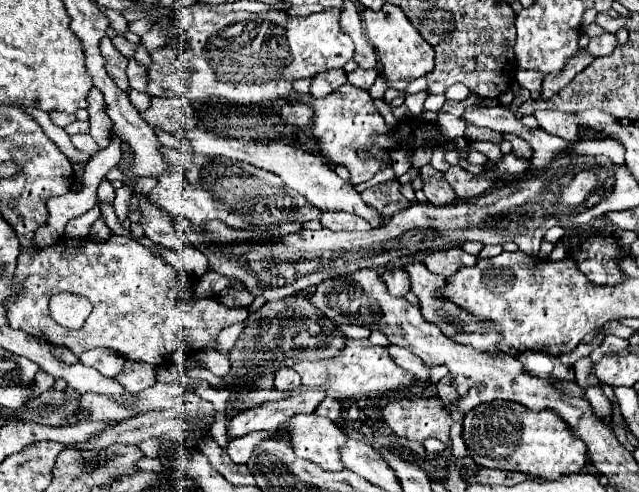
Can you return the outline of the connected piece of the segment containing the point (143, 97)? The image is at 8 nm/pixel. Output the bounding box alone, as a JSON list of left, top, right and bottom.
[129,89,151,111]

